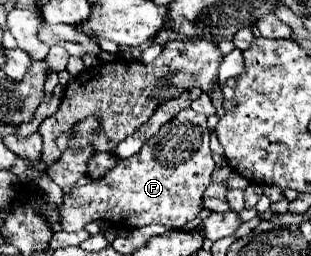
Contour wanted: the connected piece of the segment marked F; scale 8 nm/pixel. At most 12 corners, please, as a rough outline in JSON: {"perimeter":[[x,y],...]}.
{"perimeter":[[181,109],[141,151],[73,187],[61,229],[193,221],[207,117]]}

